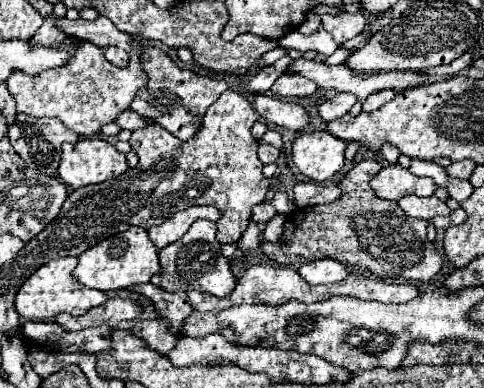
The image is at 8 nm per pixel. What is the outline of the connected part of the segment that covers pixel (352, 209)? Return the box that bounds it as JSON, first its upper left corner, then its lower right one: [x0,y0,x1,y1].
[262,159,444,283]

